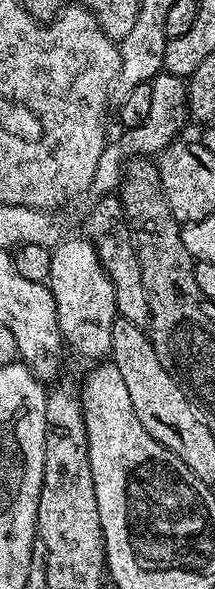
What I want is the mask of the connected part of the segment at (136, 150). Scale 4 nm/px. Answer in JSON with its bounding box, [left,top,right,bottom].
[91,73,189,197]

